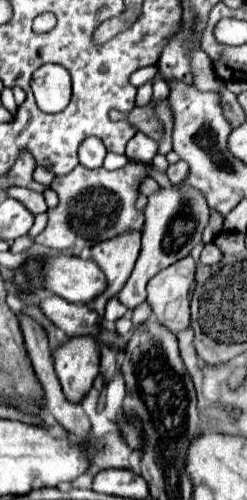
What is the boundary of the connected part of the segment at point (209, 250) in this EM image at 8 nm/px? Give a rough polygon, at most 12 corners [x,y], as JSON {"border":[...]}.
{"border":[[213,243],[201,251],[199,263],[213,265],[219,261],[221,251]]}

